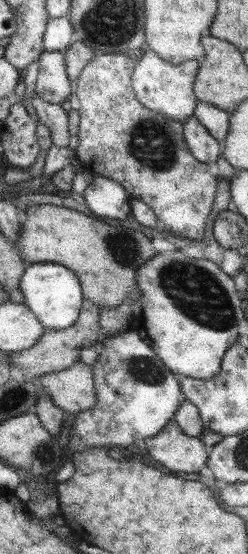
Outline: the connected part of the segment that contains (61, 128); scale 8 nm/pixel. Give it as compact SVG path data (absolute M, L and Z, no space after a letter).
M36 91L34 92L30 103L34 114L42 124L47 125L52 130L54 144L68 147L71 136L68 111L62 109L60 104L46 101L42 99L41 95L36 94Z

